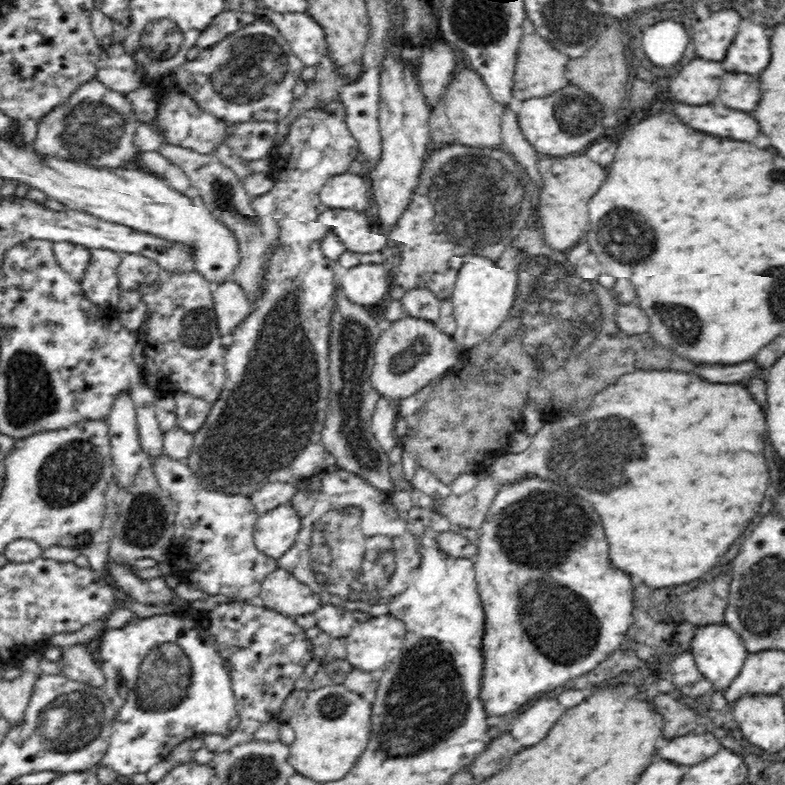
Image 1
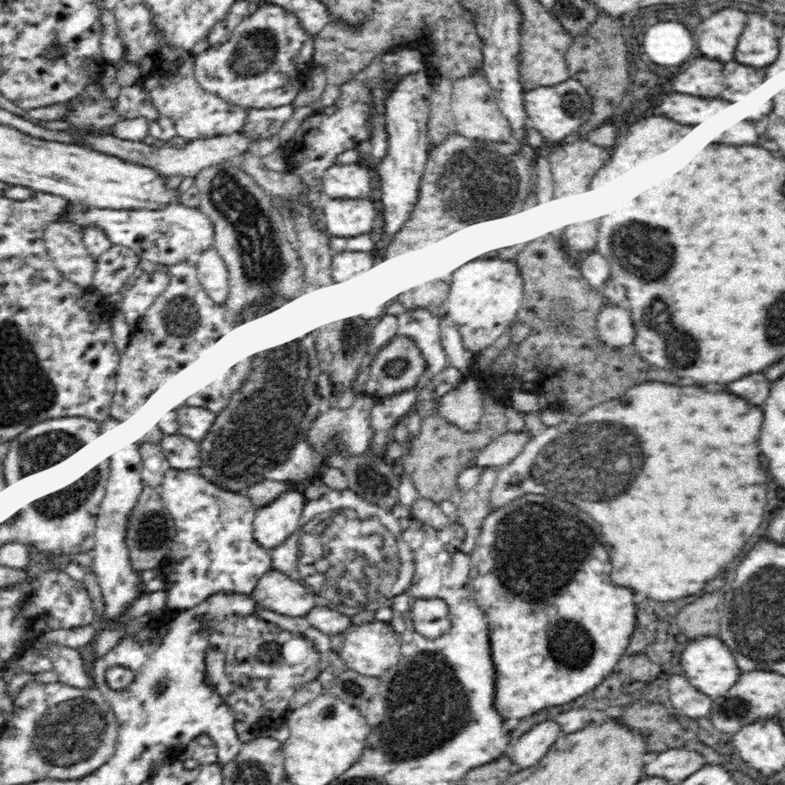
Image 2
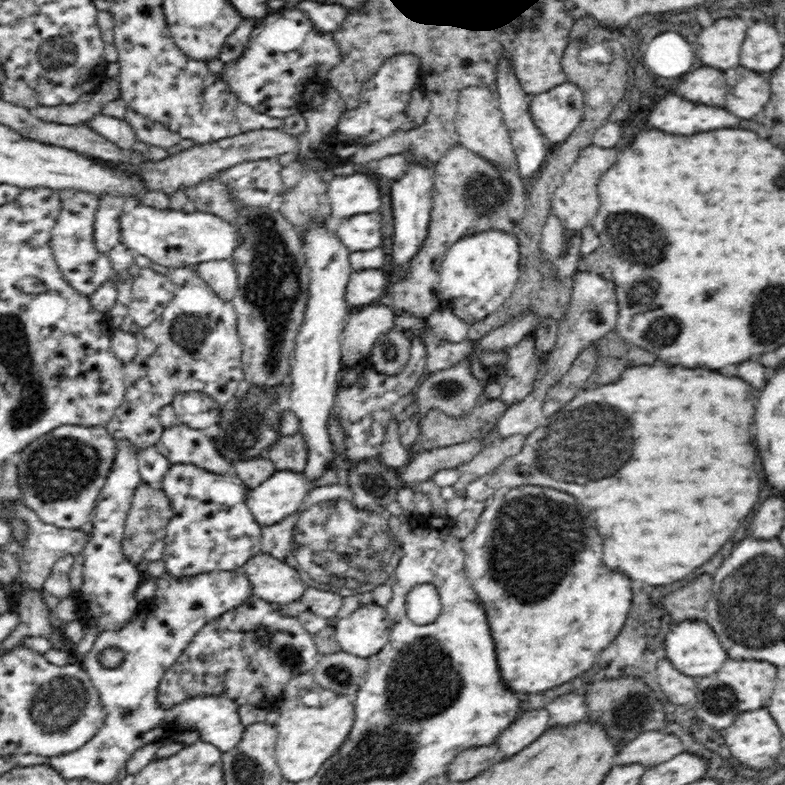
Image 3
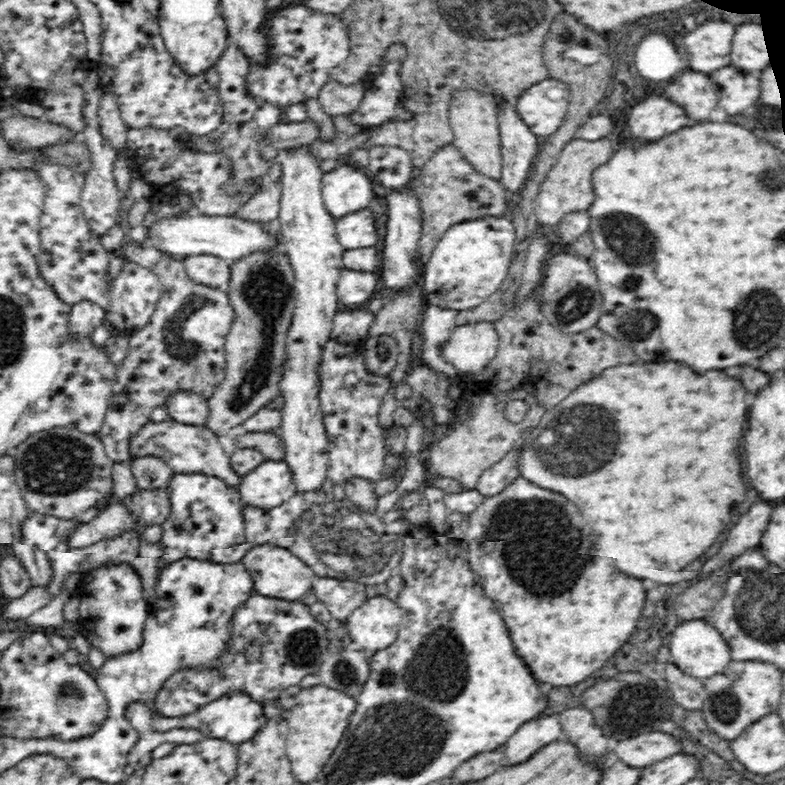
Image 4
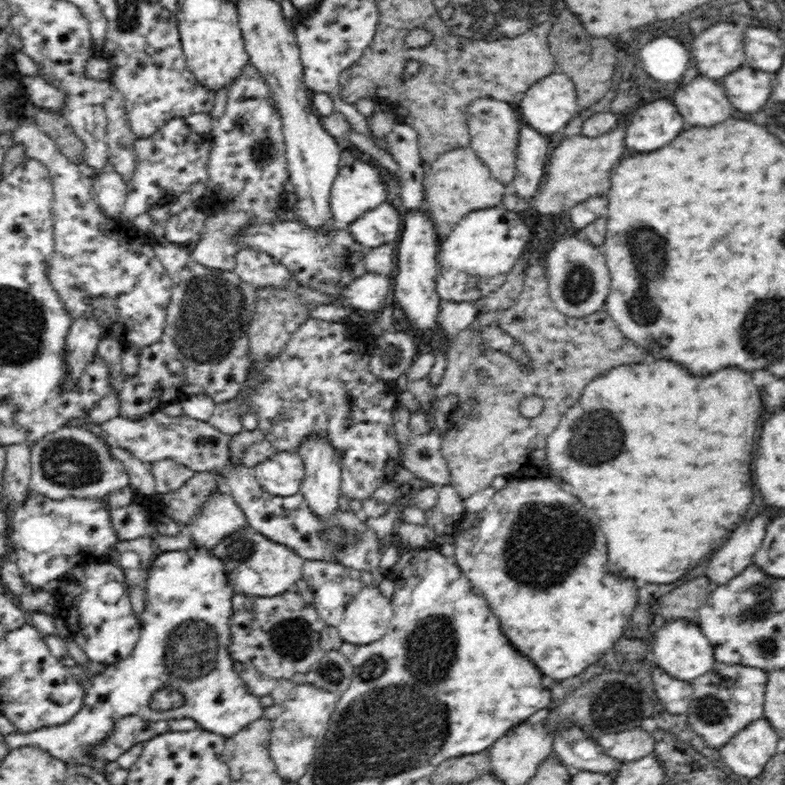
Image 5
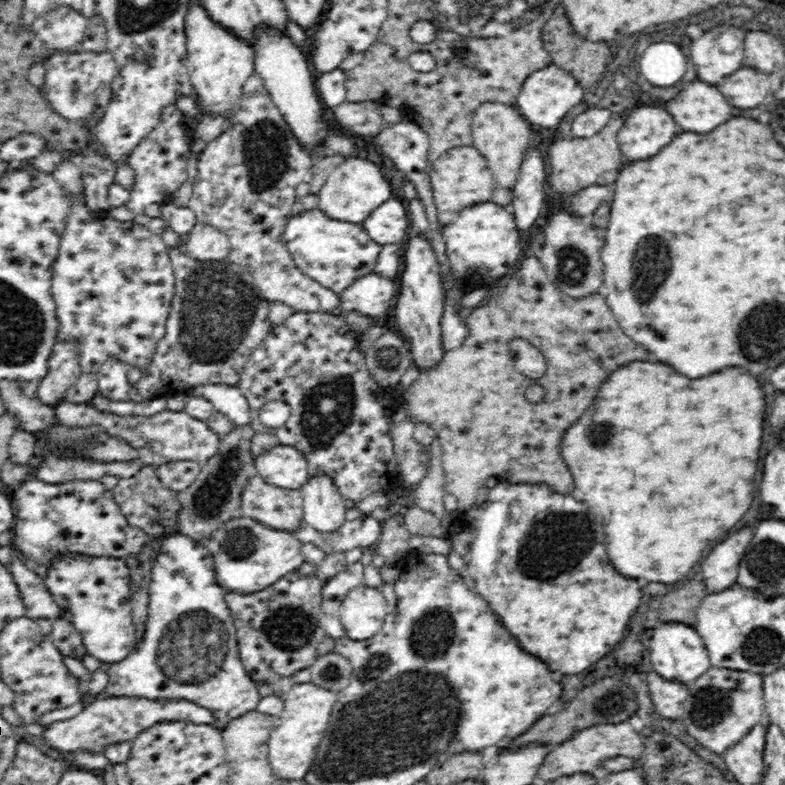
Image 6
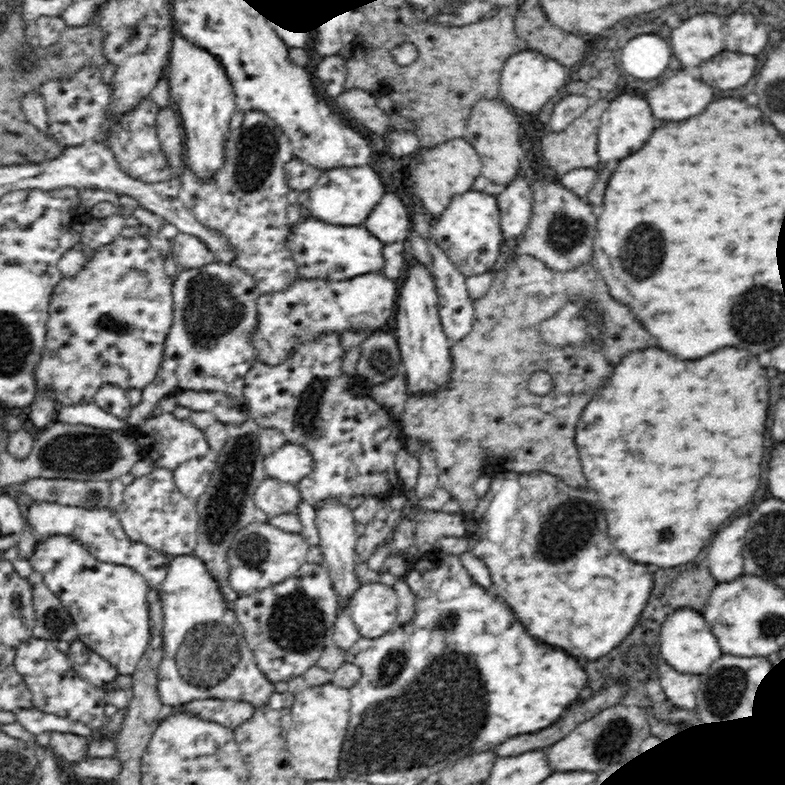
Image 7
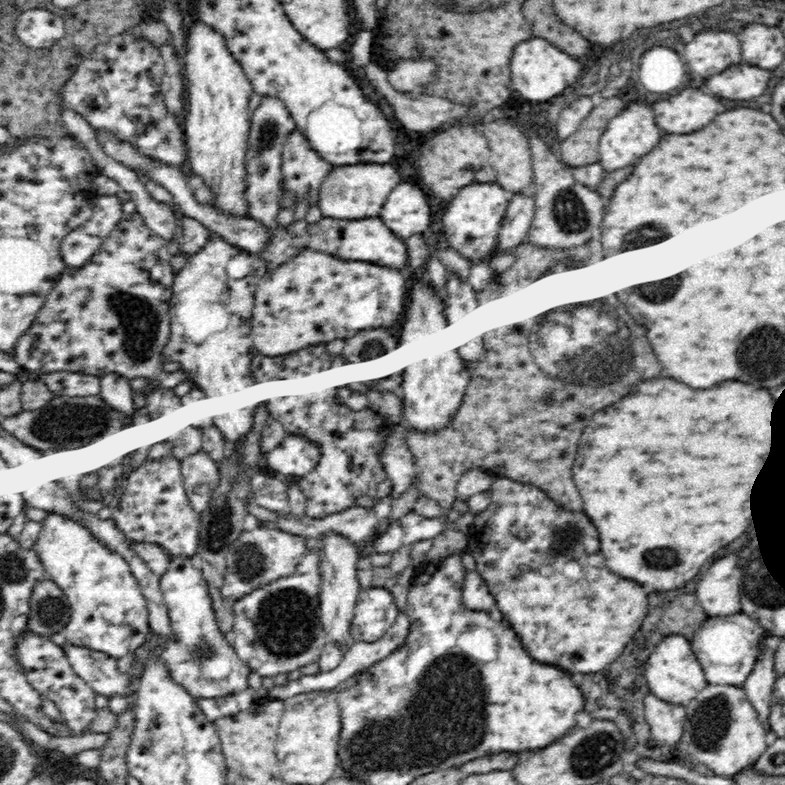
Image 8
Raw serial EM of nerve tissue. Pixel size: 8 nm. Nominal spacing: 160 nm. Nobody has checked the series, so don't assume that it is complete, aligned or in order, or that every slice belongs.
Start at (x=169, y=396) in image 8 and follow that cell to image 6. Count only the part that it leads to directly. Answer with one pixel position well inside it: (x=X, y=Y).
(x=169, y=436)

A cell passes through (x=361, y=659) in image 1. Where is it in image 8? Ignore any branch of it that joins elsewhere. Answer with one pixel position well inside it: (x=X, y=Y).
(x=376, y=612)

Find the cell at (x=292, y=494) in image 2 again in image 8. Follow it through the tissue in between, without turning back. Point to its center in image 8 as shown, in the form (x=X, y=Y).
(x=296, y=457)

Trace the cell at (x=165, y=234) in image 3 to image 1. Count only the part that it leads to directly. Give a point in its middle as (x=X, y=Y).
(x=6, y=223)

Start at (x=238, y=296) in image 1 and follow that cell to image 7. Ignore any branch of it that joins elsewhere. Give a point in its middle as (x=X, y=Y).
(x=190, y=253)

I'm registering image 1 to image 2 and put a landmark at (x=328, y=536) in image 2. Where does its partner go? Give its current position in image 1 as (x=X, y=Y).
(x=332, y=528)

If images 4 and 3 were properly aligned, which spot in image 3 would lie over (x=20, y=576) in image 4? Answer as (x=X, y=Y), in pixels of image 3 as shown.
(x=9, y=576)

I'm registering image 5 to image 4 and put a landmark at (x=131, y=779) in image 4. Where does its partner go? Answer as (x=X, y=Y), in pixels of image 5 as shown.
(x=120, y=779)

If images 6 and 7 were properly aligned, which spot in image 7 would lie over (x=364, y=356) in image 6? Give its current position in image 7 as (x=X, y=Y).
(x=362, y=358)

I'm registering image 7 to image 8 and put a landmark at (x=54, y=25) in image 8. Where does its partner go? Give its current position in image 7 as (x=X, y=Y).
(x=38, y=52)

